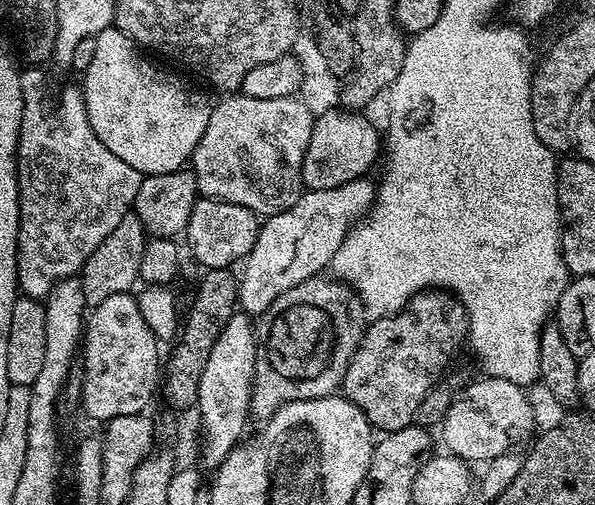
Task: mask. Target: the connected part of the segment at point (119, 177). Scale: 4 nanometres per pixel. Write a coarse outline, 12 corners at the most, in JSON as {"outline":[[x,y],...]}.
{"outline":[[20,75],[17,286],[77,276],[144,175]]}

